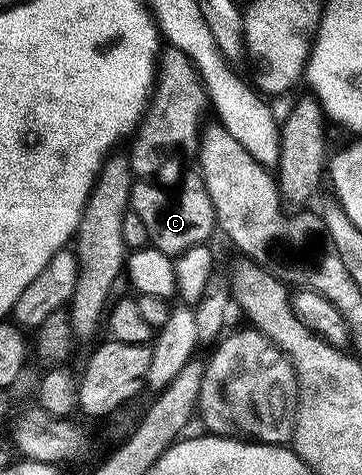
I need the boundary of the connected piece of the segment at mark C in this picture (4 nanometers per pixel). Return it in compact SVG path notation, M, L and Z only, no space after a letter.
M200 173L193 175L178 190L164 190L157 184L137 184L133 187L131 210L137 213L147 228L152 249L170 256L180 256L191 248L212 243L213 233L218 233L215 205L208 195L207 185Z

